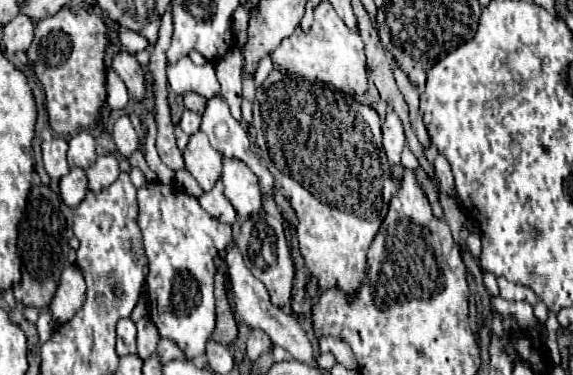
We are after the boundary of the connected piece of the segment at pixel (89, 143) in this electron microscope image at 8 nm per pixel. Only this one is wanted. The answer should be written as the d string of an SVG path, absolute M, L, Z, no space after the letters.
M79 131L69 139L67 161L71 167L89 169L95 163L95 139L89 131Z

